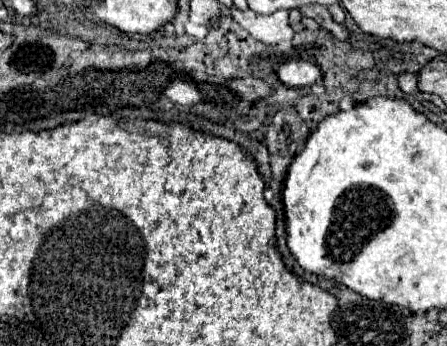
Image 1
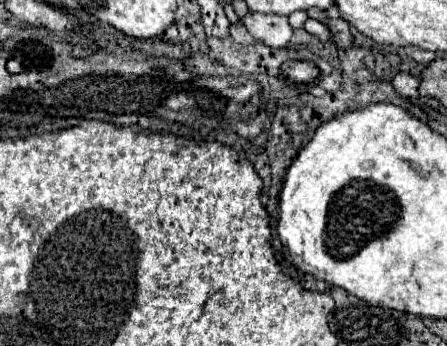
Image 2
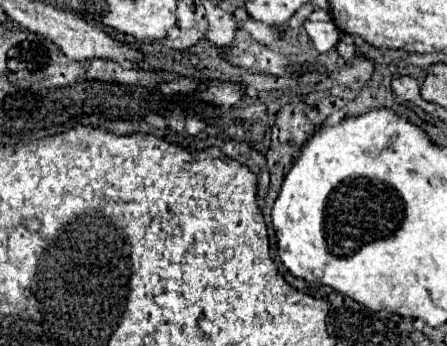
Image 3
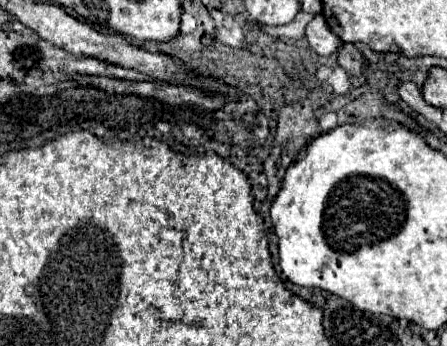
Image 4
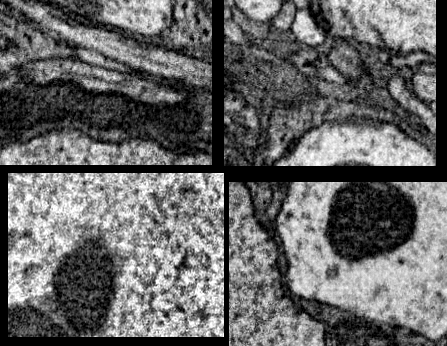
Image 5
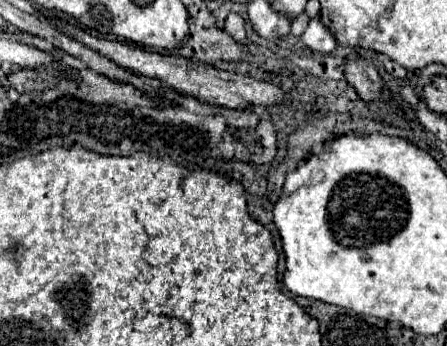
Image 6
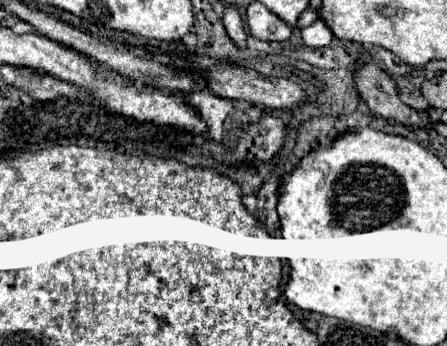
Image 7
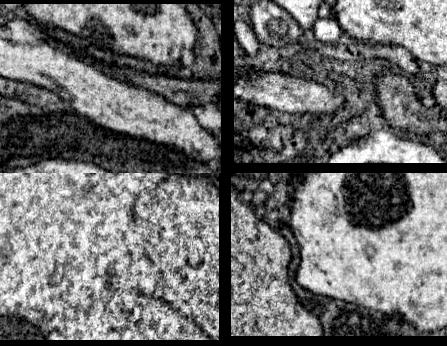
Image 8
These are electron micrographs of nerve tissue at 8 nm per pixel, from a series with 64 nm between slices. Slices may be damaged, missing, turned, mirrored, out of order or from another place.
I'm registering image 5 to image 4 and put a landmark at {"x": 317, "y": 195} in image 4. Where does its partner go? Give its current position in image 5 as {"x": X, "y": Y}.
{"x": 322, "y": 203}

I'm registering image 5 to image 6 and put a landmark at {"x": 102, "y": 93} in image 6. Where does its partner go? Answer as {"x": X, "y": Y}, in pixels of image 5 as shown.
{"x": 90, "y": 84}

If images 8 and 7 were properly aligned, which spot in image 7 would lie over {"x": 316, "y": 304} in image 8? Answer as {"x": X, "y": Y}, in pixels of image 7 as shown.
{"x": 310, "y": 323}

